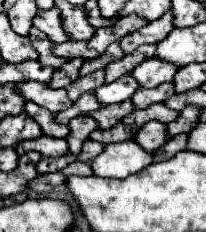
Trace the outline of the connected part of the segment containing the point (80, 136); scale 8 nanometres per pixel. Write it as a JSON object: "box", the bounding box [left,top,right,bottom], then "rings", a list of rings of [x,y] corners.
{"box":[67,115,99,153],"rings":[[[89,115],[75,117],[75,119],[69,123],[71,135],[67,137],[71,153],[81,153],[81,151],[83,151],[83,143],[89,139],[89,135],[91,135],[97,127],[99,127],[97,121],[93,121],[93,117],[89,117]]]}

